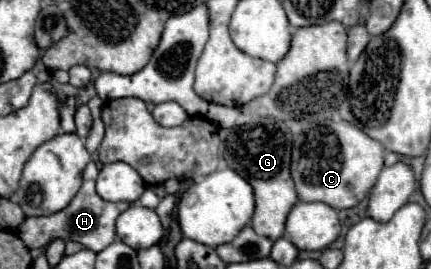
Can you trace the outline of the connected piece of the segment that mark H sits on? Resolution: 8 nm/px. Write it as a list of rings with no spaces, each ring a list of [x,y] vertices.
[[[89,162],[83,172],[83,186],[67,208],[51,216],[31,216],[31,218],[25,218],[23,224],[19,224],[17,228],[19,238],[29,250],[37,250],[37,248],[41,250],[53,240],[63,240],[63,242],[79,242],[93,252],[101,252],[105,246],[109,246],[115,240],[115,220],[131,204],[129,202],[105,202],[103,198],[99,198],[95,192],[97,172],[99,170],[95,162]]]

